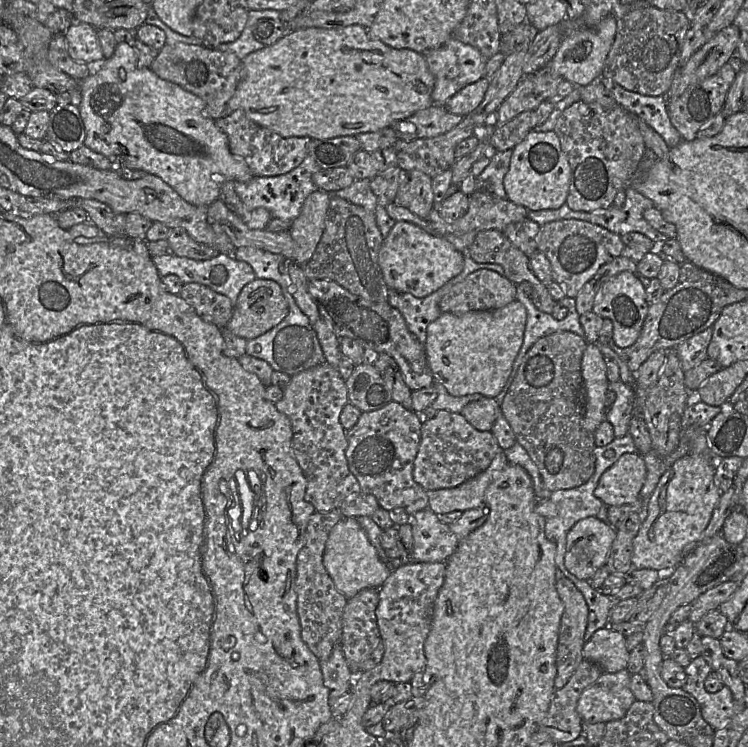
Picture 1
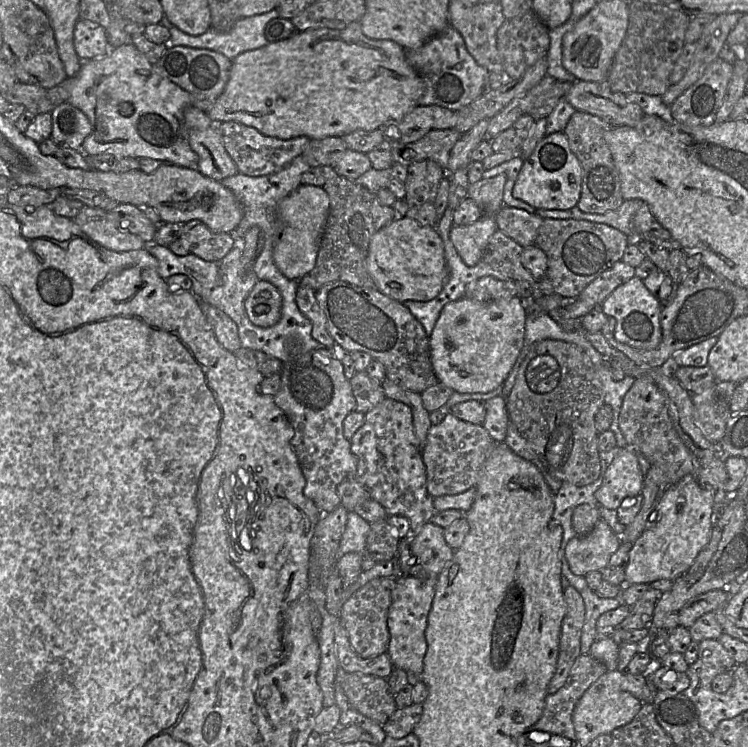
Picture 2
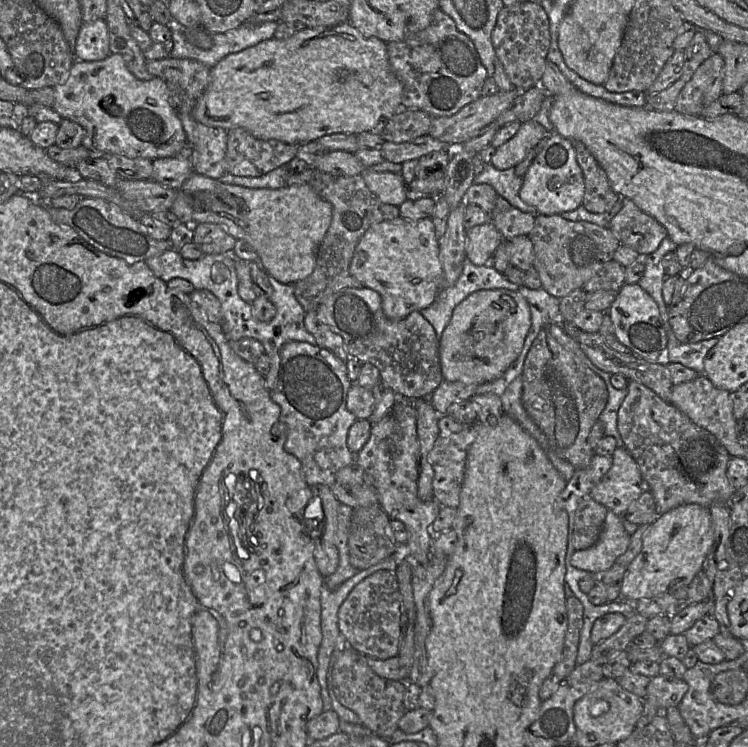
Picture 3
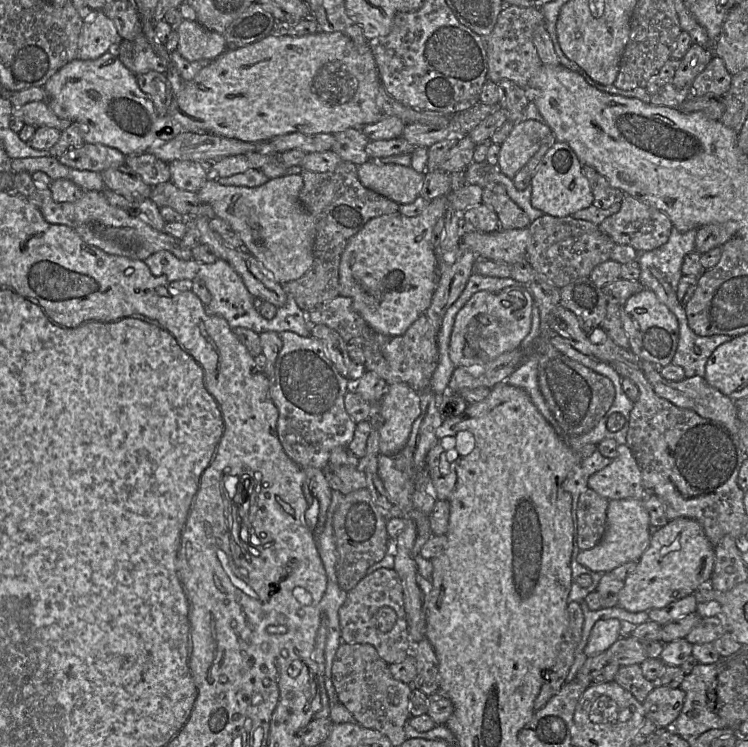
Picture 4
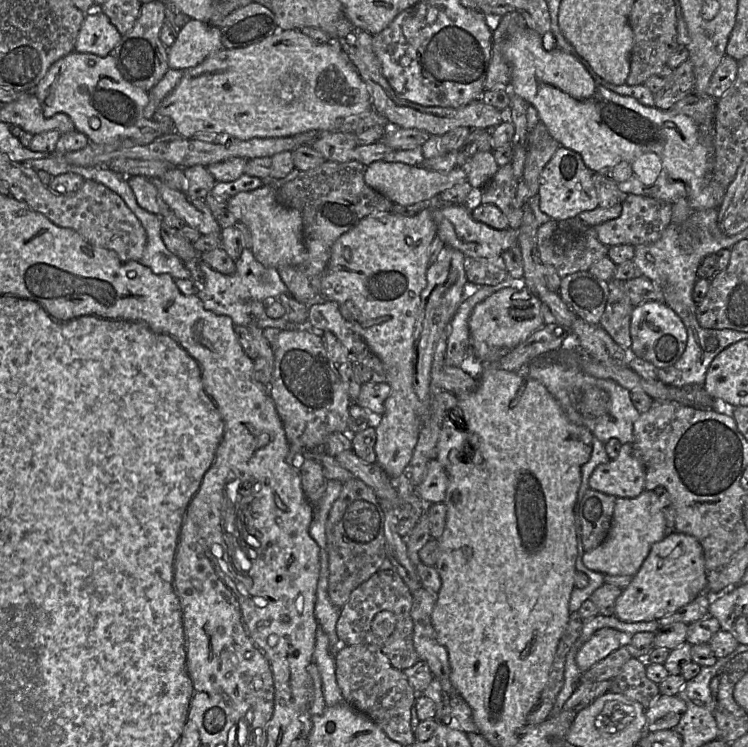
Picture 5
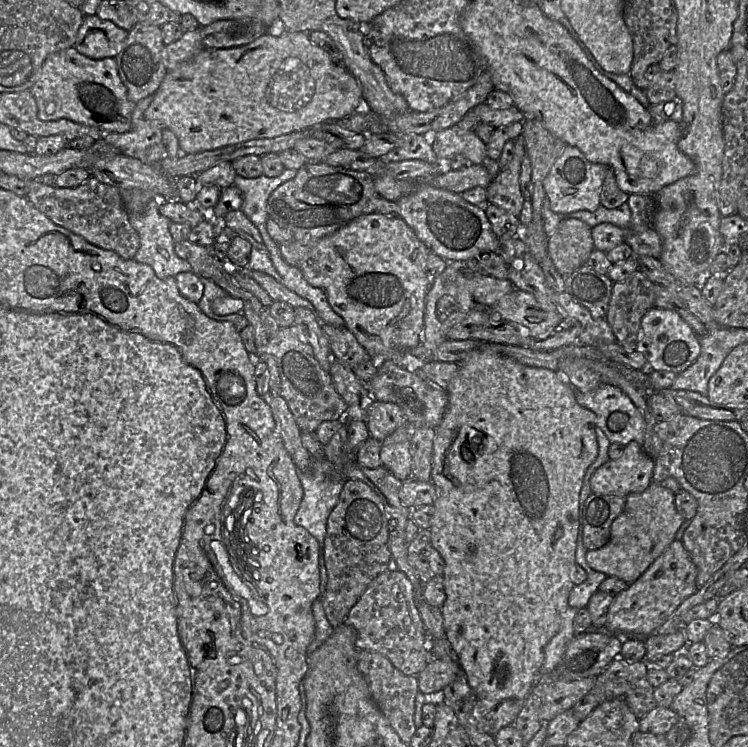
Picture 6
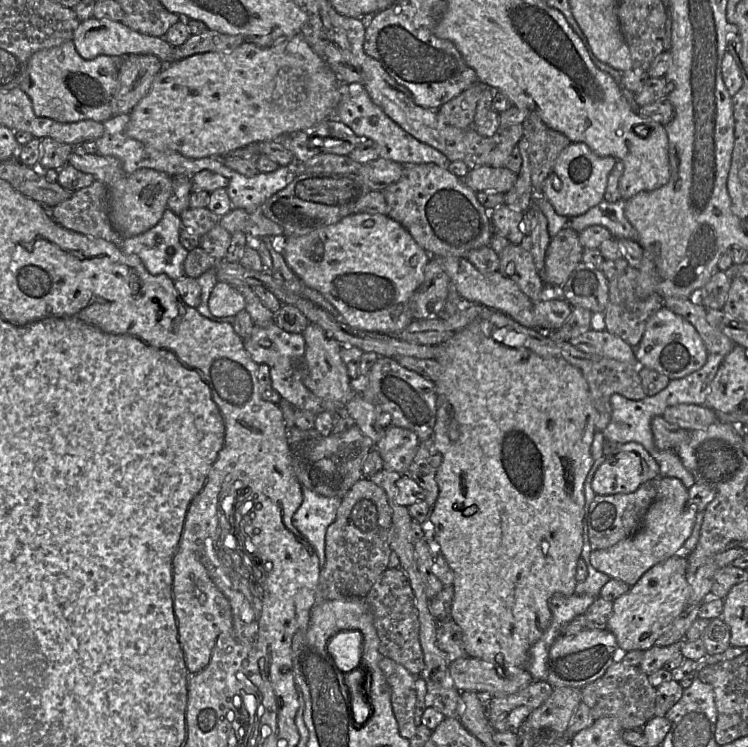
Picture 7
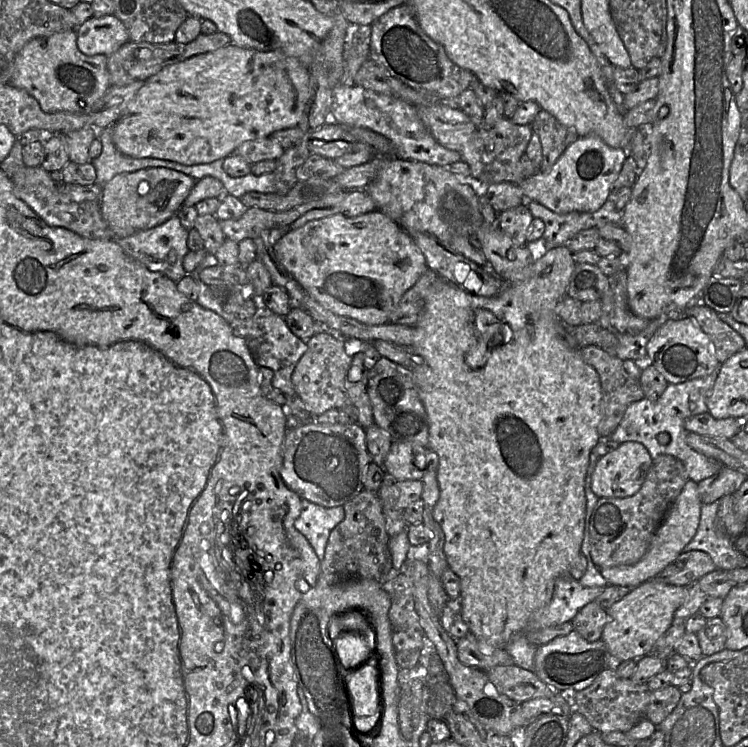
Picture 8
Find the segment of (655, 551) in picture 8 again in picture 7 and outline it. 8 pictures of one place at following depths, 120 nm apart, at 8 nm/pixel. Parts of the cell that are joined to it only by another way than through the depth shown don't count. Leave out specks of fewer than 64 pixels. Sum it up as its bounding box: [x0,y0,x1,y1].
[592,476,697,587]

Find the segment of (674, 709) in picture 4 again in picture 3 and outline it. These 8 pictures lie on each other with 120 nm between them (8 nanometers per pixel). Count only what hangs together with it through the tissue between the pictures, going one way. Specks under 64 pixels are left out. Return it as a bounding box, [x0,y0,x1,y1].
[644,674,689,711]

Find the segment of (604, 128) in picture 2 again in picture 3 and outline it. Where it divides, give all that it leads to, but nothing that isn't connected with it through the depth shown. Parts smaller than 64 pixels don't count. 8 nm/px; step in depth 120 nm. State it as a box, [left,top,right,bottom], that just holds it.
[574,142,621,213]

